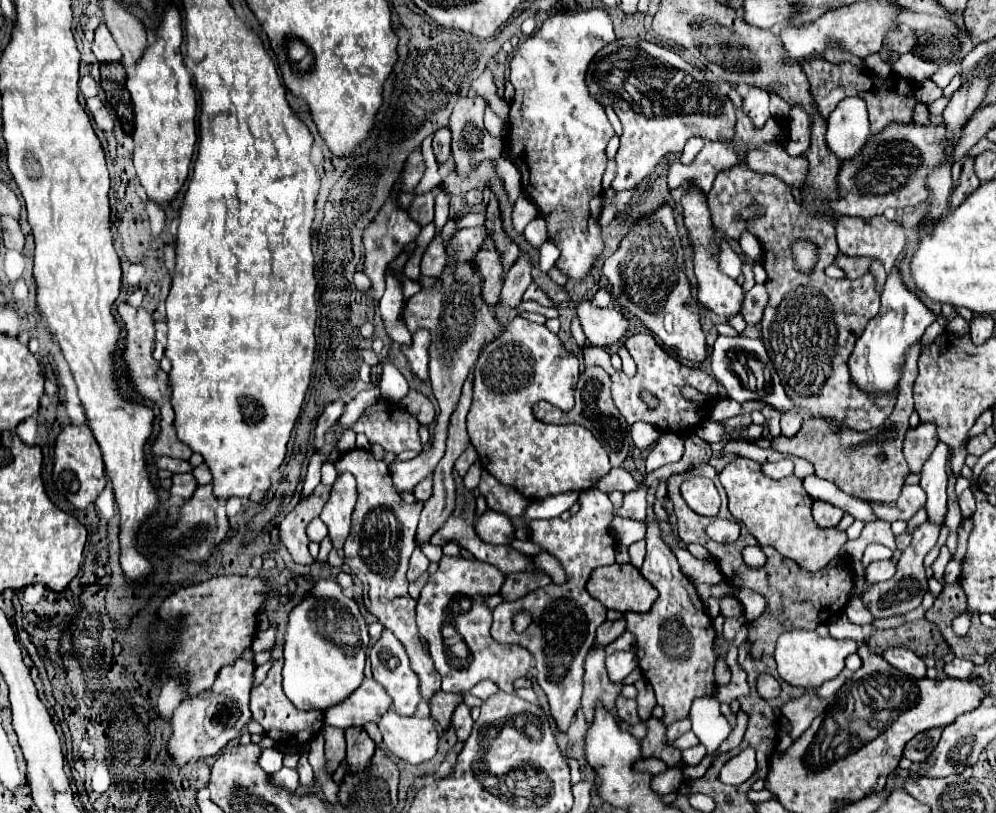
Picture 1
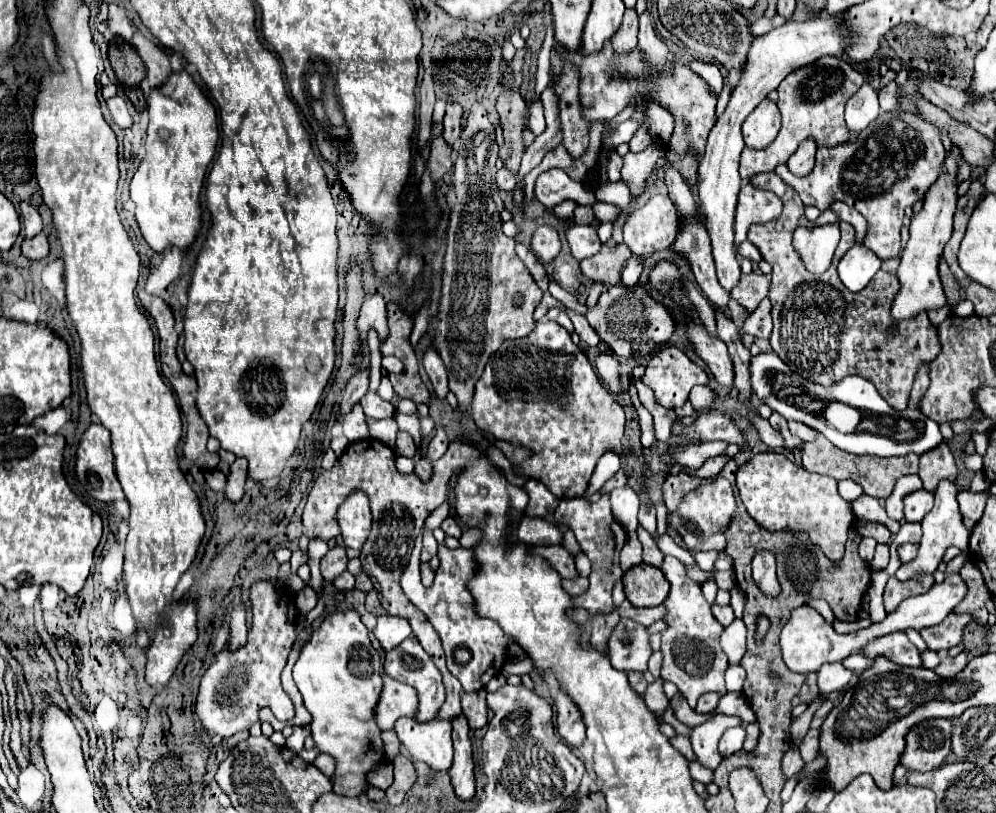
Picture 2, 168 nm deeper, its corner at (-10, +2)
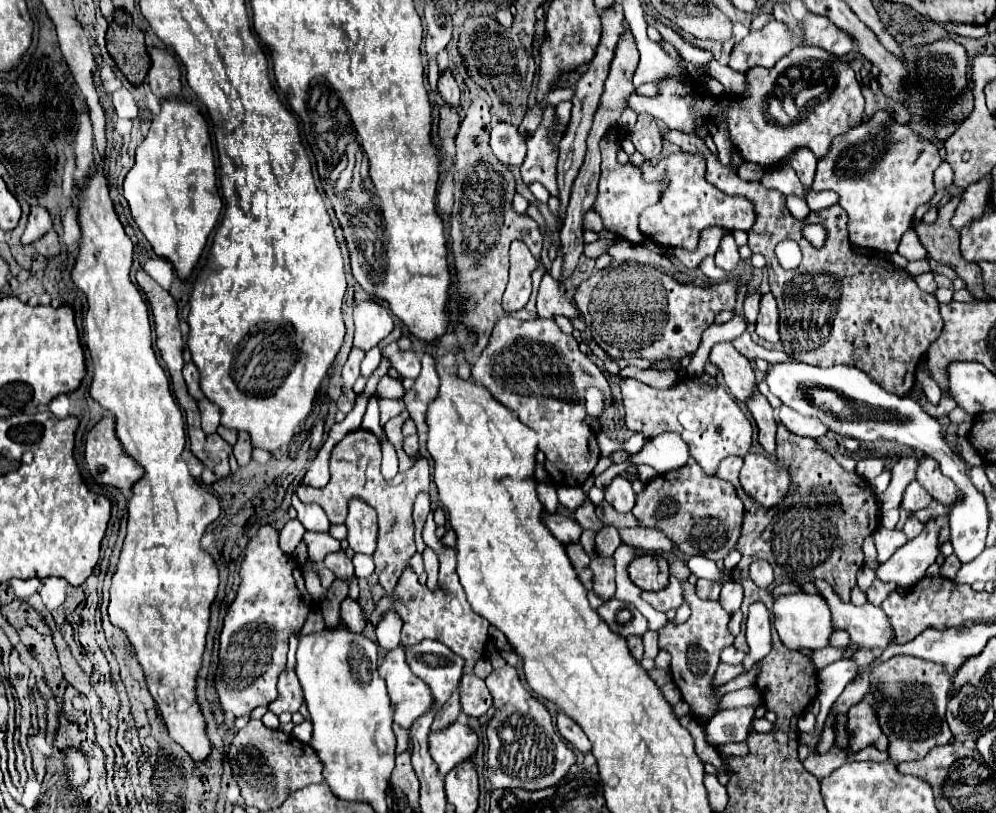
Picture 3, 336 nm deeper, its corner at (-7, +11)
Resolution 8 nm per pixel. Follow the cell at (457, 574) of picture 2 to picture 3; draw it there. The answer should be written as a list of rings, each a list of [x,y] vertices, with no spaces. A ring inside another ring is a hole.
[[[429,512],[425,528],[423,528],[423,540],[427,546],[431,546],[437,556],[439,556],[439,590],[431,592],[427,586],[421,586],[415,578],[415,572],[411,568],[403,570],[397,586],[393,588],[393,592],[385,594],[377,604],[375,610],[369,616],[369,622],[373,624],[373,628],[377,628],[379,620],[387,614],[387,612],[395,612],[399,614],[399,618],[403,620],[403,630],[401,630],[401,644],[403,646],[413,646],[419,644],[425,638],[431,640],[439,640],[445,646],[449,646],[451,650],[455,650],[455,654],[463,656],[467,662],[467,672],[473,670],[475,662],[485,654],[485,642],[487,642],[487,630],[489,630],[489,622],[485,618],[481,618],[479,614],[475,614],[463,594],[463,588],[459,586],[457,574],[455,574],[455,566],[457,566],[457,554],[453,548],[445,548],[441,544],[441,540],[435,536],[435,522],[433,522],[433,512]]]

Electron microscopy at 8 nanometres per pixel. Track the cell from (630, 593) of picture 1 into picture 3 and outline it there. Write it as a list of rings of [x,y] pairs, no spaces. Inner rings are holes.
[[[645,554],[629,564],[629,574],[641,590],[663,590],[669,584],[669,564],[663,556]]]

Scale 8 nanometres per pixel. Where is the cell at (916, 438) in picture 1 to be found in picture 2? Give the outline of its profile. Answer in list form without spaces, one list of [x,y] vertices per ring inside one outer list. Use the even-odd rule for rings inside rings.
[[[946,441],[934,447],[934,451],[926,451],[924,455],[920,455],[918,475],[924,483],[924,489],[928,491],[934,491],[940,479],[956,479],[956,463]]]

